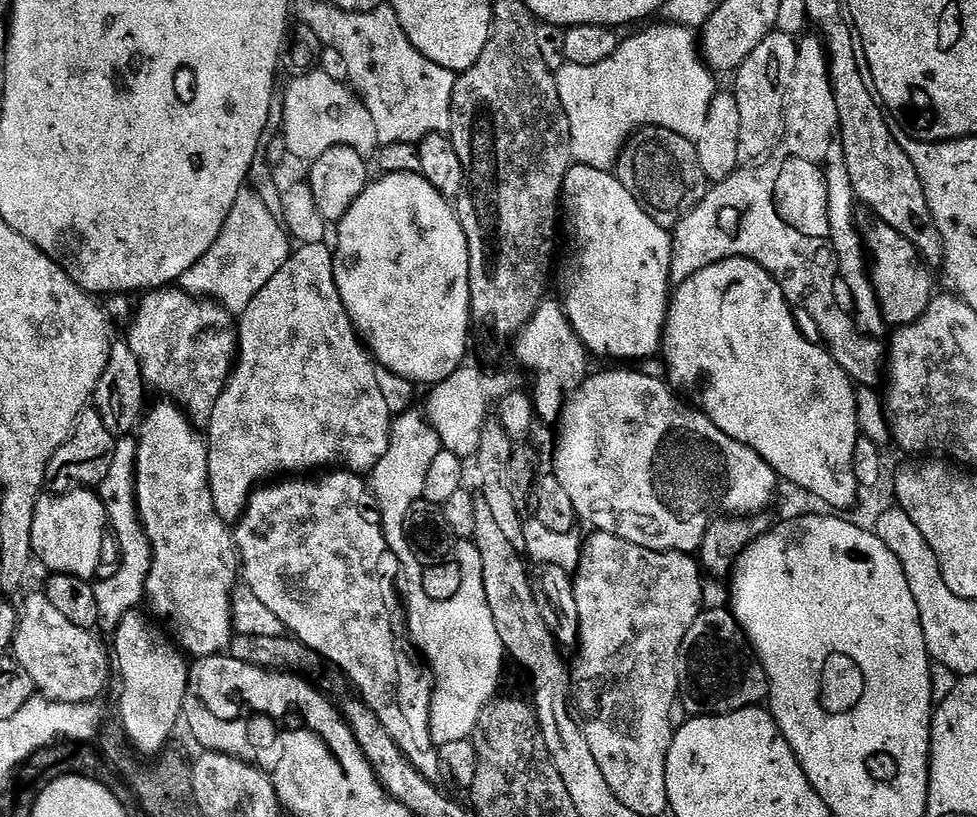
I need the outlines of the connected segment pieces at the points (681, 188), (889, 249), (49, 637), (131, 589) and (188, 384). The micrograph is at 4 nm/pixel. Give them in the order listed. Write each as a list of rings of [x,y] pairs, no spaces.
[[[644,126],[633,132],[628,143],[620,149],[620,156],[614,165],[614,175],[622,182],[622,186],[626,186],[626,190],[630,190],[630,194],[634,194],[642,210],[646,210],[654,222],[669,230],[675,229],[680,219],[696,207],[706,191],[706,177],[700,170],[695,143],[689,137],[679,136],[665,128]]]
[[[872,218],[869,221],[869,224],[862,228],[862,244],[870,257],[872,289],[876,291],[876,300],[880,304],[880,312],[884,315],[885,325],[912,324],[928,309],[934,295],[932,284],[916,257],[917,247],[881,220]]]
[[[36,590],[24,600],[24,608],[19,613],[16,621],[16,637],[12,639],[11,651],[14,658],[30,674],[33,689],[45,700],[53,700],[59,704],[90,704],[99,701],[104,687],[108,684],[108,664],[110,668],[110,652],[103,648],[98,641],[92,637],[93,633],[87,628],[74,626],[74,622],[66,619],[50,603],[50,598],[43,591]]]
[[[120,438],[116,440],[116,449],[112,451],[110,470],[106,478],[98,485],[98,495],[104,504],[108,515],[111,531],[116,531],[116,540],[120,543],[120,569],[109,580],[95,585],[98,598],[98,614],[100,624],[115,629],[122,622],[122,618],[129,615],[145,599],[144,583],[152,565],[152,547],[146,538],[144,528],[140,524],[140,517],[136,510],[136,481],[134,469],[136,467],[136,440]]]
[[[176,286],[145,292],[139,300],[127,325],[126,343],[138,358],[145,385],[183,408],[193,424],[207,425],[238,355],[233,317],[219,304],[190,296]]]

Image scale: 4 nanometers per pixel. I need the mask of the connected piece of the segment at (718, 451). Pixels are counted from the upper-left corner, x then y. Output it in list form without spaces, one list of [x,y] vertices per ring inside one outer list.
[[[631,370],[631,372],[600,372],[589,375],[575,392],[569,395],[563,412],[560,413],[558,429],[560,437],[556,440],[556,468],[554,475],[558,482],[562,482],[562,490],[574,502],[574,510],[581,521],[589,524],[589,529],[614,534],[618,538],[626,538],[626,542],[634,542],[634,546],[642,546],[646,550],[655,552],[687,552],[695,553],[700,547],[702,538],[708,529],[708,523],[717,515],[721,508],[721,513],[735,514],[738,516],[751,516],[757,512],[765,511],[773,503],[777,495],[778,477],[776,471],[764,461],[754,450],[747,448],[742,442],[722,434],[714,422],[705,416],[703,412],[695,407],[689,406],[683,399],[677,396],[671,387],[663,380],[648,378],[646,375]]]

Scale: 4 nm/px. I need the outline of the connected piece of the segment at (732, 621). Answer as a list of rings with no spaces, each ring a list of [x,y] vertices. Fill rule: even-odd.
[[[727,607],[712,608],[701,611],[700,616],[686,630],[686,638],[682,638],[682,646],[676,655],[676,690],[678,704],[693,716],[721,716],[737,712],[743,708],[759,705],[765,699],[768,691],[768,675],[756,659],[745,635],[735,616]]]

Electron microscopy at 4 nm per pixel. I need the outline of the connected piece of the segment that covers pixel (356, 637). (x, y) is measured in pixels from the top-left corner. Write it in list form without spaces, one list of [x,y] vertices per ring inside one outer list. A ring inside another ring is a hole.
[[[328,470],[315,478],[284,478],[281,484],[268,482],[257,487],[248,498],[248,505],[244,507],[244,513],[234,524],[234,539],[238,553],[238,564],[242,569],[243,583],[250,590],[254,590],[254,595],[267,606],[282,622],[285,629],[295,639],[301,640],[311,652],[316,652],[329,665],[332,664],[353,684],[355,691],[361,700],[365,700],[374,710],[378,722],[382,722],[384,729],[394,738],[394,742],[400,747],[400,753],[413,764],[426,779],[433,782],[439,781],[442,776],[440,767],[440,750],[432,743],[432,731],[430,730],[430,710],[432,709],[432,686],[433,681],[429,679],[420,668],[416,668],[414,661],[408,657],[408,652],[404,649],[404,644],[400,641],[400,635],[405,635],[406,628],[402,623],[402,603],[397,591],[397,580],[401,572],[398,558],[394,551],[386,542],[384,527],[380,524],[380,509],[376,506],[376,497],[372,495],[369,485],[363,475],[347,470]]]

